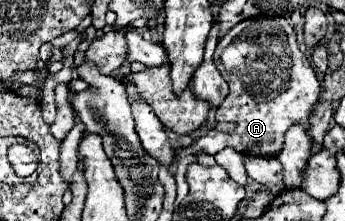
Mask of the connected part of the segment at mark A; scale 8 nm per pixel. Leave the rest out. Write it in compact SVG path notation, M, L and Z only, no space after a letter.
M276 17L276 21L248 19L232 27L232 31L218 41L214 65L230 85L230 93L218 107L216 119L232 121L236 123L236 129L232 133L208 133L178 155L178 169L174 173L178 185L176 203L188 195L186 169L188 165L196 163L198 153L216 155L218 151L232 147L244 155L276 157L282 151L284 135L292 125L300 123L306 131L310 129L308 119L314 105L320 101L322 85L310 67L310 61L298 49L296 33L284 17Z

